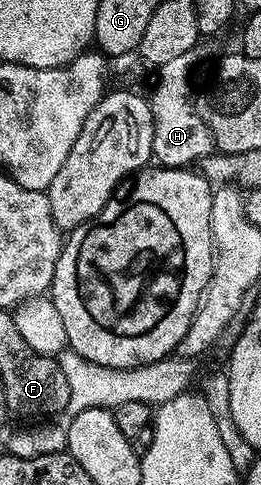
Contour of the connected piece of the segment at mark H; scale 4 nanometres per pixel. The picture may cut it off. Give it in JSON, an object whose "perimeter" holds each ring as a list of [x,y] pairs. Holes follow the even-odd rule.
{"perimeter":[[[199,51],[178,54],[172,64],[159,65],[160,77],[152,88],[150,103],[154,118],[154,138],[152,139],[152,160],[161,168],[188,168],[205,156],[212,155],[214,145],[212,135],[202,118],[196,114],[193,100],[192,75],[199,62]],[[189,95],[189,96],[188,96]]]}

